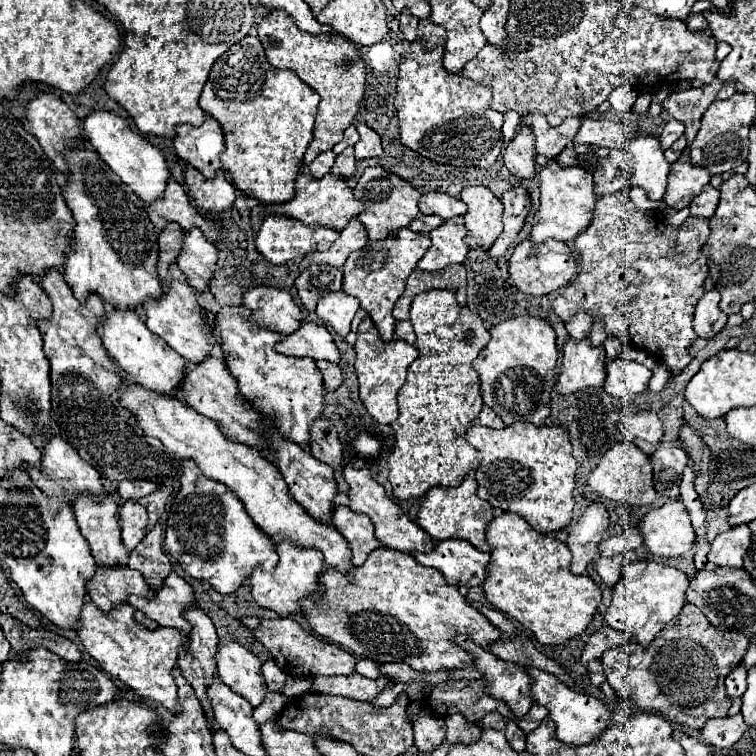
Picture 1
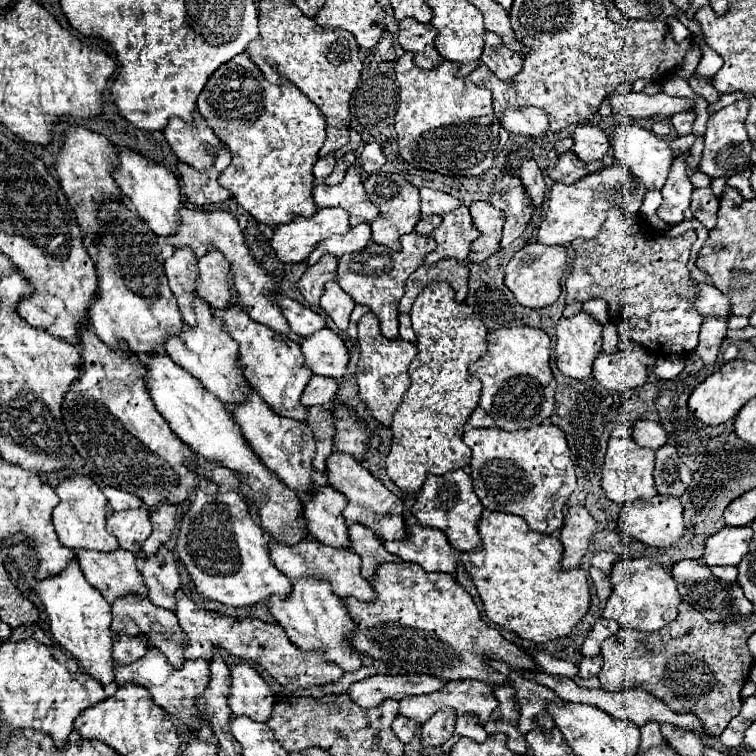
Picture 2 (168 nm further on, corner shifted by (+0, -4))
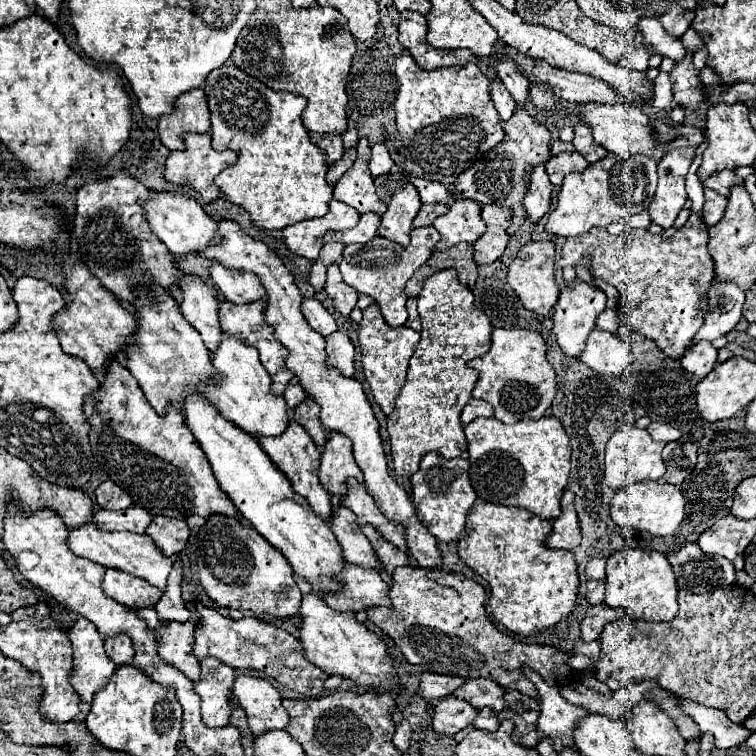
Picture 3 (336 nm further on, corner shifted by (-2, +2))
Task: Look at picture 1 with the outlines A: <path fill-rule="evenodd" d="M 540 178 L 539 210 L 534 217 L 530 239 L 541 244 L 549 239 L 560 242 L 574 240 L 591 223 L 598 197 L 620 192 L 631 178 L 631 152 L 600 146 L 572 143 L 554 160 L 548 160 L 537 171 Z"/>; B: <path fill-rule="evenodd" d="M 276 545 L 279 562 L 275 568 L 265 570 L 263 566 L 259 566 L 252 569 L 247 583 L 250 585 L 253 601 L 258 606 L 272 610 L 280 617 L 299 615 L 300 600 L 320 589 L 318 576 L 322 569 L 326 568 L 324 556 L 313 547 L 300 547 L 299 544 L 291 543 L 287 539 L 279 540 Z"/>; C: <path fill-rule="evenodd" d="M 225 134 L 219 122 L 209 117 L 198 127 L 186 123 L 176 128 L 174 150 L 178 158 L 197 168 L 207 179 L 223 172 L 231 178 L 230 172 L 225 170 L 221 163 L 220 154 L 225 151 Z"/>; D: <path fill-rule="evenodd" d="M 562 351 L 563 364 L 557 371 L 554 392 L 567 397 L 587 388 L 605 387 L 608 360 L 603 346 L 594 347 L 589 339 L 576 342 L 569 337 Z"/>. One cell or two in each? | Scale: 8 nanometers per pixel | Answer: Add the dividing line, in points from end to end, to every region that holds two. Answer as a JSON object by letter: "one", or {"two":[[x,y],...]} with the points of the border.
{"A":{"two":[[554,160],[562,165],[578,165],[585,169],[592,176],[593,192],[598,196]]},"B":"one","C":"one","D":"one"}

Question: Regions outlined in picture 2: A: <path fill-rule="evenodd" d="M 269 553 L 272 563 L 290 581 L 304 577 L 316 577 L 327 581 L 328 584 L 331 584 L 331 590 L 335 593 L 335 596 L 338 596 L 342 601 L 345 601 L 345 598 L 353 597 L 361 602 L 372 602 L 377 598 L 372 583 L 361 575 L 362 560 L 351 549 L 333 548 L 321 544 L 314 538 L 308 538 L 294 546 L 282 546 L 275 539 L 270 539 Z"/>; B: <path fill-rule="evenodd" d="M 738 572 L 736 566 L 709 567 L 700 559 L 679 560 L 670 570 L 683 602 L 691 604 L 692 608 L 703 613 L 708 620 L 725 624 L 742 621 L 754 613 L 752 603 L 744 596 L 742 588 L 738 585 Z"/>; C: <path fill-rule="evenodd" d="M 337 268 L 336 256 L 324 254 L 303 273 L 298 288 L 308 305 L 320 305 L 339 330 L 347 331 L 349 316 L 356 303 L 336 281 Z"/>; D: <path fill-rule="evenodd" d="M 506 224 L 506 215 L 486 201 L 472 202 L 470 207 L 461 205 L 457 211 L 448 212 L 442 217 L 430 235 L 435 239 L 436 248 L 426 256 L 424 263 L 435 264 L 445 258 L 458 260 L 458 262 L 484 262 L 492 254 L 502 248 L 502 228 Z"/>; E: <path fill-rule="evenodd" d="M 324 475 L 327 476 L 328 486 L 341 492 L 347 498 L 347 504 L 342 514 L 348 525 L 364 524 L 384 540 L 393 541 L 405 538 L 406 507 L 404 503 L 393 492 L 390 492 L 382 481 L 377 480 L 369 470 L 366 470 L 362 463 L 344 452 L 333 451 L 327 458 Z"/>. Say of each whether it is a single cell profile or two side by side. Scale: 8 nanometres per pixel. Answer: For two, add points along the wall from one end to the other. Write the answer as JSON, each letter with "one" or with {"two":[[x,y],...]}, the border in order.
{"A":"one","B":{"two":[[710,567],[710,571],[717,577],[728,583],[737,583]]},"C":{"two":[[335,280],[331,279],[323,286],[323,291],[319,298],[320,304]]},"D":{"two":[[469,207],[472,224],[479,234],[470,244],[467,261]]},"E":"one"}

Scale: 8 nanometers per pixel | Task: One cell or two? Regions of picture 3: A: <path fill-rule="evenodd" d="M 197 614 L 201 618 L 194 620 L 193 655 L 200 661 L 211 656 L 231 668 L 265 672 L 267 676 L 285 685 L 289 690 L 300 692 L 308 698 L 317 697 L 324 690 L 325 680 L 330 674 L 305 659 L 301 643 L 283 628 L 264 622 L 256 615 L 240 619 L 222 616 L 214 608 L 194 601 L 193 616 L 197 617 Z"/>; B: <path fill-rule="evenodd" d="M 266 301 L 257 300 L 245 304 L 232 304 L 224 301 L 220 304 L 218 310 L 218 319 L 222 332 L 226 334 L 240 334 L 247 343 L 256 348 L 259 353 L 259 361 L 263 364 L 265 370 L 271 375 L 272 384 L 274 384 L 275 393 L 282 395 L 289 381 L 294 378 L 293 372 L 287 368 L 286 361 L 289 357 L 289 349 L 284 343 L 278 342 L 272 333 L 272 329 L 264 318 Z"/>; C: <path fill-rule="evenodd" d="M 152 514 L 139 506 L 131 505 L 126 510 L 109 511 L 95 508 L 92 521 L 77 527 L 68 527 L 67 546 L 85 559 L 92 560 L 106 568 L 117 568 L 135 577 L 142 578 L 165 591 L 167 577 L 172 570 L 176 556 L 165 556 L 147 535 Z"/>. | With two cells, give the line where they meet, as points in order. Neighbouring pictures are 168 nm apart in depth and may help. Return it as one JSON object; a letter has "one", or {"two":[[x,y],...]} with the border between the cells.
{"A":"one","B":"one","C":{"two":[[92,520],[99,528],[104,530],[127,530],[145,533]]}}

